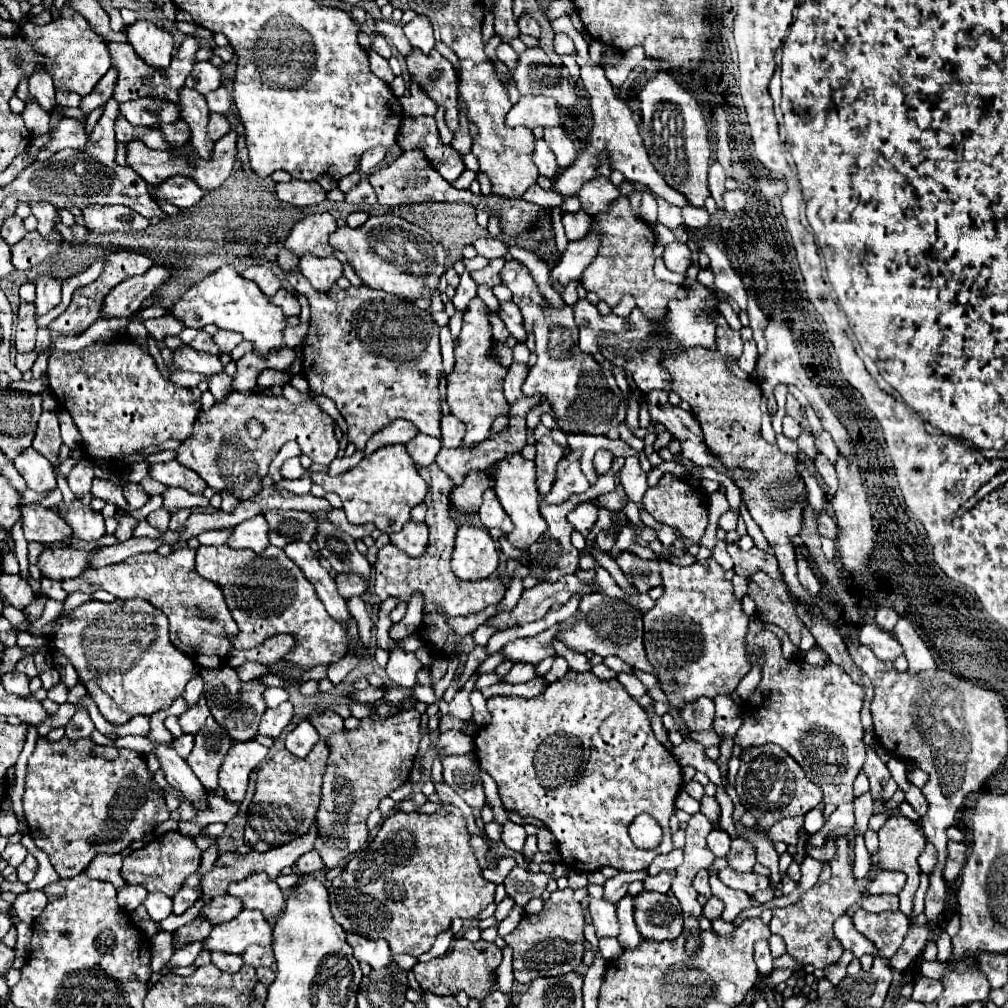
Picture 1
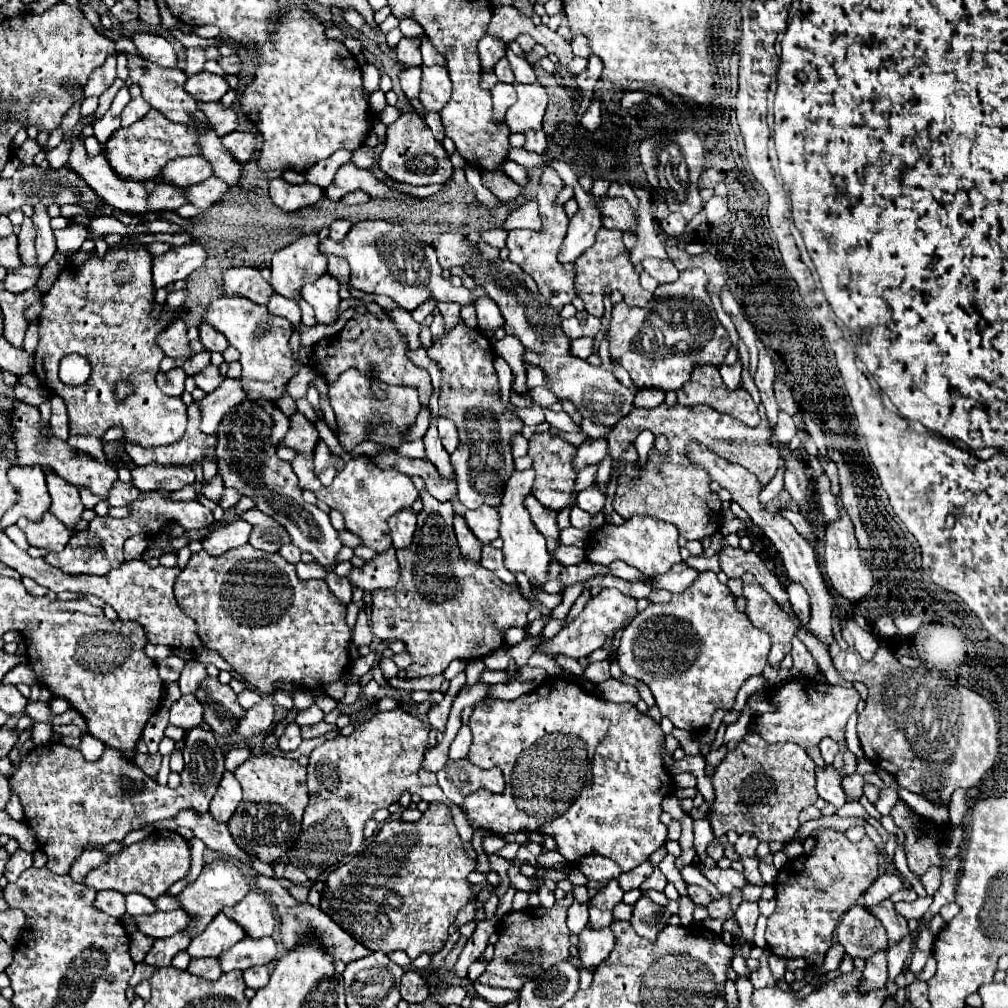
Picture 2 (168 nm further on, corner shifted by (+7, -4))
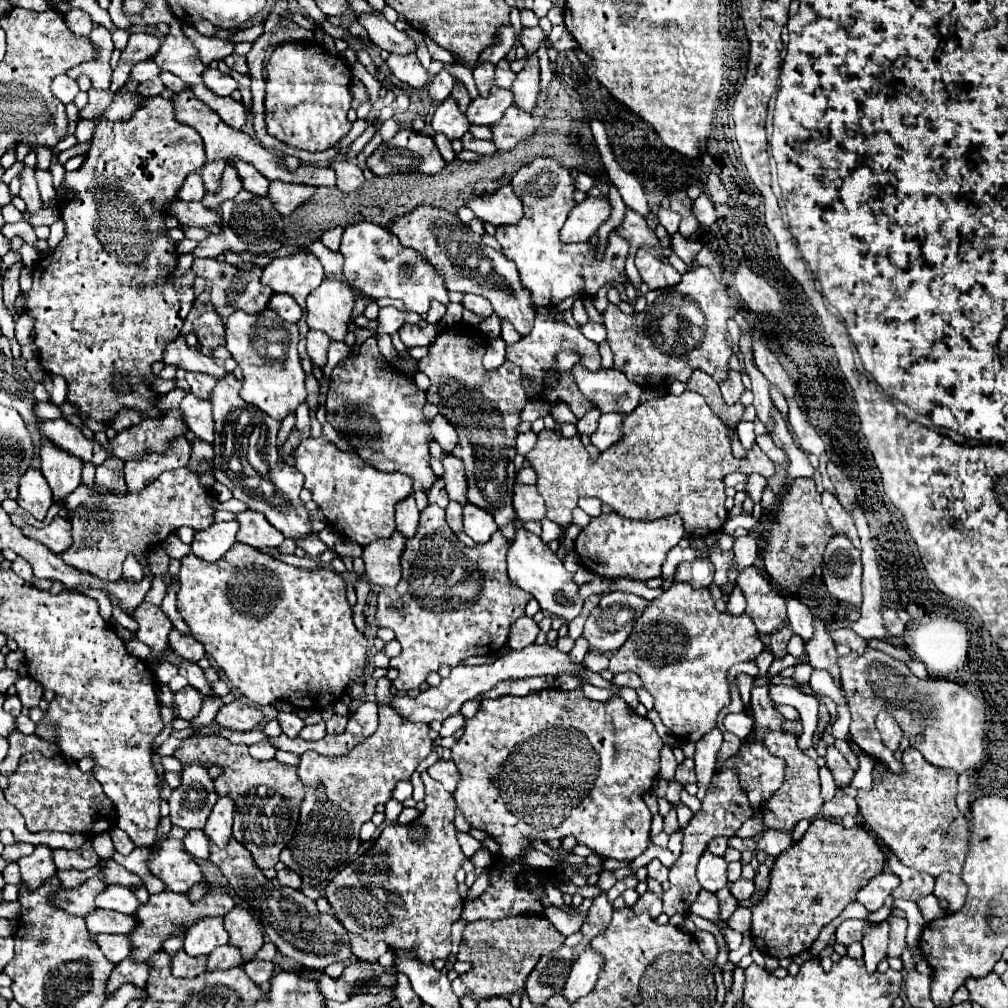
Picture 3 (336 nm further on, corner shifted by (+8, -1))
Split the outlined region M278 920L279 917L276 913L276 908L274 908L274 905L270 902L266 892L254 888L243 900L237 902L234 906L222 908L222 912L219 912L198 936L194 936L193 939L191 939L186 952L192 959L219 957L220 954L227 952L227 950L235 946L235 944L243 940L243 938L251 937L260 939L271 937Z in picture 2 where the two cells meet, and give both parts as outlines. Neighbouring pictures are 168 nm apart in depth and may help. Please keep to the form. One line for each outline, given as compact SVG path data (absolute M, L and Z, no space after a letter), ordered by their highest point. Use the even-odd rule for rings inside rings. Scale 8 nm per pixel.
M252 889L234 906L222 908L223 914L247 931L248 937L271 937L279 917L266 892Z
M219 912L204 930L191 939L186 952L191 958L219 957L248 937L242 926L236 925L225 914Z

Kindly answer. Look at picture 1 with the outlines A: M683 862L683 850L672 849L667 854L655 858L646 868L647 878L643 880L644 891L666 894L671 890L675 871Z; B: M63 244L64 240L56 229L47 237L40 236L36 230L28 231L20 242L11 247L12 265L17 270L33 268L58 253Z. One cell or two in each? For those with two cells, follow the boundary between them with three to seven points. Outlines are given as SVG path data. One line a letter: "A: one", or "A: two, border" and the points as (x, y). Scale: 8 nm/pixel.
A: two, border (675, 870), (662, 869), (654, 875), (647, 877)
B: one

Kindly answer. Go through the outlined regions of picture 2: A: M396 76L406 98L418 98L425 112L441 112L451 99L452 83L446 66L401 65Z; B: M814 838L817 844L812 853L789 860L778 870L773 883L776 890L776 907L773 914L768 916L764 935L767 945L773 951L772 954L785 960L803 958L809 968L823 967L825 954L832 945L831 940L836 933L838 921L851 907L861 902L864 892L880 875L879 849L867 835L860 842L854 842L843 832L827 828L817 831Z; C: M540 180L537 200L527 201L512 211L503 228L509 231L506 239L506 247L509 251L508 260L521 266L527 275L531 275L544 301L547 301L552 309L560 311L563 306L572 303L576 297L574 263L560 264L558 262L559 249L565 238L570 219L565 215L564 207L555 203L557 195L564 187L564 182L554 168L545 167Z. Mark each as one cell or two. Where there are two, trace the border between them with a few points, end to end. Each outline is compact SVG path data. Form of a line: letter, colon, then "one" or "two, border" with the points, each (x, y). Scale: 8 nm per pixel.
A: two, border (420, 67), (422, 71), (418, 97)
B: one
C: two, border (536, 200), (542, 228), (540, 230), (514, 228), (509, 231)

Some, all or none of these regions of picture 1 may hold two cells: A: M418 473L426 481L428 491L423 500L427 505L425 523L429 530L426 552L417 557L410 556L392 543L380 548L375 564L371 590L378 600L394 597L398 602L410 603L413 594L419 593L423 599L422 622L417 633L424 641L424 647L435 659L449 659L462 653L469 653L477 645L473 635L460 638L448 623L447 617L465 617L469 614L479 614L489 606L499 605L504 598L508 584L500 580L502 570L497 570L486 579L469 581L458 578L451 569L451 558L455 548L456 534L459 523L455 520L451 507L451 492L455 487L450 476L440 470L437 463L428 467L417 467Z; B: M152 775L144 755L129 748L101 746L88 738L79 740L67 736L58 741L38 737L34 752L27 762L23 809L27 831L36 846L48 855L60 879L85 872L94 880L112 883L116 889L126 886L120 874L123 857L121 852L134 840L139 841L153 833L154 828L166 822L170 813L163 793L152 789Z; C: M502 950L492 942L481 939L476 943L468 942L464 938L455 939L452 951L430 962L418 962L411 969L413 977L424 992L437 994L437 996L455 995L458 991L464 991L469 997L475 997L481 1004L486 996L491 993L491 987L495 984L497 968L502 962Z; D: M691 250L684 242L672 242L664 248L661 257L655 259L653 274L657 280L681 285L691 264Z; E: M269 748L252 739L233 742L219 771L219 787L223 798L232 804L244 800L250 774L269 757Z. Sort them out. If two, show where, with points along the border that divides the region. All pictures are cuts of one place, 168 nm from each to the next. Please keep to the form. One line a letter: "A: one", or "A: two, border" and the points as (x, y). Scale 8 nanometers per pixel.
A: one
B: two, border (119, 853), (98, 853), (85, 867), (85, 871)
C: one
D: two, border (661, 256), (663, 264), (668, 269), (684, 275)
E: one

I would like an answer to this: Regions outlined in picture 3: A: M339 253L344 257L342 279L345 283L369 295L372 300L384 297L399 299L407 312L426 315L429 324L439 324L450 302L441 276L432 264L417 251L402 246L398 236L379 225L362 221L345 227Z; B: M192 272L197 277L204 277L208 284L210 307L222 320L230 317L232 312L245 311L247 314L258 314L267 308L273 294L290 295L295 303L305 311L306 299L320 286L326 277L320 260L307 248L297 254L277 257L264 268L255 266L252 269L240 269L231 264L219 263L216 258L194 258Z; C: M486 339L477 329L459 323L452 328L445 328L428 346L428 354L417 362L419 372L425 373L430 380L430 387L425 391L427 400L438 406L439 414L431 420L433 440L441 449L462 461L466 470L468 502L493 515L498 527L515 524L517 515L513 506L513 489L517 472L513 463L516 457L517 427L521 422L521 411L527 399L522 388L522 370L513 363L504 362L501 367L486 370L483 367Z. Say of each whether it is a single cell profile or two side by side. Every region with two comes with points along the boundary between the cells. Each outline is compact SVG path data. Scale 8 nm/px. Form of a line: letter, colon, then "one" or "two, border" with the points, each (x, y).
A: two, border (446, 306), (435, 299), (429, 305), (427, 312)
B: two, border (263, 268), (260, 281), (273, 293)
C: two, border (438, 414), (441, 414), (447, 420), (457, 435), (458, 440), (451, 453)

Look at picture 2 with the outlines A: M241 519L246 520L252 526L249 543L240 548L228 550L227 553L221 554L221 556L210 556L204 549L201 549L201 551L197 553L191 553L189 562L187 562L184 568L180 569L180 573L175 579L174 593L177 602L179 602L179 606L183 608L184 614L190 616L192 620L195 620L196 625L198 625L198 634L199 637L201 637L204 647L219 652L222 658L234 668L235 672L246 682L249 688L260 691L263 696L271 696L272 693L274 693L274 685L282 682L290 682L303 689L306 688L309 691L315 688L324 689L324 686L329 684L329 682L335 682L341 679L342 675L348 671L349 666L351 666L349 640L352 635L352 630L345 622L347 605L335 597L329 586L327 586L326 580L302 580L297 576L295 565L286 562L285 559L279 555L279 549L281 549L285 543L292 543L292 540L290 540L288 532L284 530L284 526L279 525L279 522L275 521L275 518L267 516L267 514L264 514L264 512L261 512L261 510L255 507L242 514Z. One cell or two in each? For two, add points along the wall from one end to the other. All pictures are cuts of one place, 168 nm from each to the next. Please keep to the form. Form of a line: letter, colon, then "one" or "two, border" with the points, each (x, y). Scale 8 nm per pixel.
A: two, border (248, 544), (250, 543), (254, 547), (268, 552), (277, 553)

